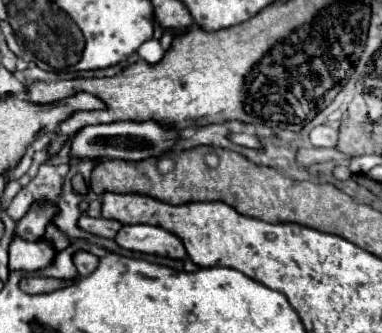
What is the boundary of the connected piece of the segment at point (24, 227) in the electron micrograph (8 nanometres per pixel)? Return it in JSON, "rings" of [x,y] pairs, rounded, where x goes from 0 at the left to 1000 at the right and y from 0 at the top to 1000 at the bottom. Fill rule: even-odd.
{"rings":[[[131,598],[84,610],[73,640],[47,664],[42,676],[42,706],[73,724],[99,724],[115,706],[115,688],[126,670],[141,664],[141,652],[157,640],[152,616]]]}

